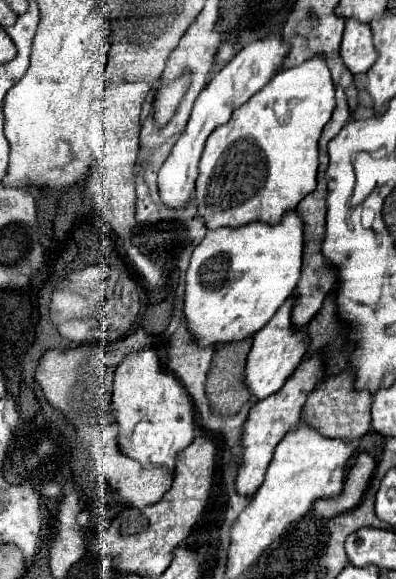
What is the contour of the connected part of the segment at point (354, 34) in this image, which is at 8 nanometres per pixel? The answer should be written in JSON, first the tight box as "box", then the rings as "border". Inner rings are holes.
{"box":[340,19,376,75],"border":[[[356,19],[346,21],[340,57],[354,75],[366,73],[372,67],[372,63],[376,61],[376,49],[372,43],[370,25],[360,23]]]}

